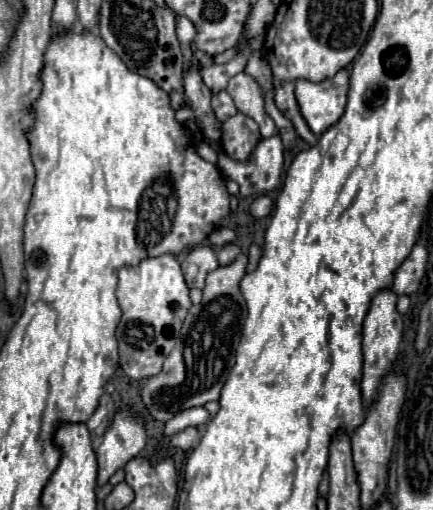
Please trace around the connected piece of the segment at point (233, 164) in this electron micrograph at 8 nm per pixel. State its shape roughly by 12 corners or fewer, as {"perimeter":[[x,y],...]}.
{"perimeter":[[281,137],[261,139],[247,161],[221,145],[219,169],[241,195],[267,193],[281,183]]}

